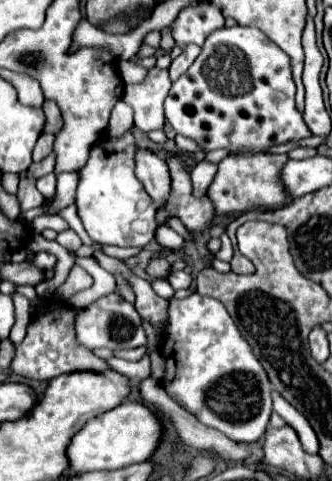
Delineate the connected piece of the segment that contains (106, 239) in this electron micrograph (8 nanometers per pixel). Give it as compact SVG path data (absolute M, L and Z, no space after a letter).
M131 132L115 142L109 138L99 140L93 144L89 160L79 172L75 204L89 238L97 244L143 248L153 240L155 230L159 228L155 218L155 204L133 172L135 148L137 144Z

